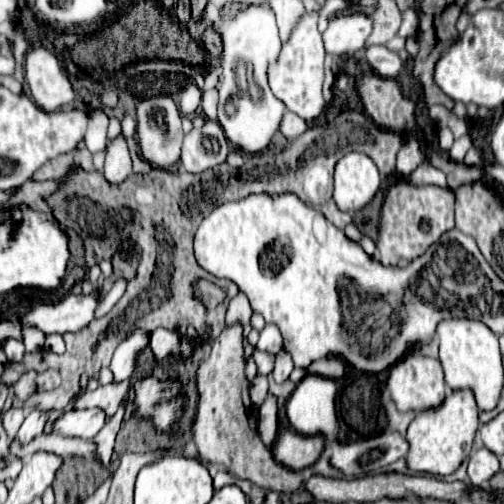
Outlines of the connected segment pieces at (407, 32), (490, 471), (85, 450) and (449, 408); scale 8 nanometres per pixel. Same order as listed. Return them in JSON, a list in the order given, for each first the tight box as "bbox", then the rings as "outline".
[{"bbox":[398,11,417,39],"outline":[[[415,11],[402,13],[402,24],[398,33],[403,39],[417,35],[417,13]]]},{"bbox":[469,447,501,487],"outline":[[[485,447],[475,451],[469,459],[469,479],[475,487],[485,485],[499,469],[501,469],[499,457],[495,453],[491,453],[489,449],[485,449]]]},{"bbox":[11,433,95,457],"outline":[[[43,433],[39,437],[35,437],[33,441],[29,441],[27,445],[19,443],[17,439],[11,441],[11,455],[15,455],[15,457],[25,457],[25,455],[31,455],[37,451],[51,451],[61,457],[71,457],[71,455],[85,457],[89,453],[95,453],[95,445],[91,445],[91,441],[85,441],[85,439],[63,437],[57,433],[51,433],[51,435]]]},{"bbox":[407,389,479,475],"outline":[[[471,389],[451,391],[439,409],[427,409],[417,413],[407,429],[409,441],[409,455],[407,465],[411,471],[417,473],[431,473],[431,475],[449,475],[453,473],[461,461],[469,455],[475,433],[479,429],[479,409],[475,405],[475,395]]]}]

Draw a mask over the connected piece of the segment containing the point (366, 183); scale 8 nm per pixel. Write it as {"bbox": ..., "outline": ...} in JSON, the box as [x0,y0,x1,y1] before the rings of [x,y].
{"bbox":[333,153,381,213],"outline":[[[347,153],[335,165],[333,199],[341,211],[355,213],[363,209],[381,189],[381,173],[365,153]]]}

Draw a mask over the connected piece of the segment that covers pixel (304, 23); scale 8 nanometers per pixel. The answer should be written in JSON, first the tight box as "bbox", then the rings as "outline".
{"bbox":[267,11,325,119],"outline":[[[307,11],[295,29],[291,31],[287,43],[283,43],[283,49],[277,57],[275,63],[269,65],[267,77],[269,77],[269,87],[279,101],[285,103],[285,107],[293,113],[297,113],[303,119],[315,119],[323,109],[325,109],[325,99],[321,95],[323,89],[323,61],[325,61],[325,49],[321,41],[321,33],[317,29],[319,13],[317,11]]]}

